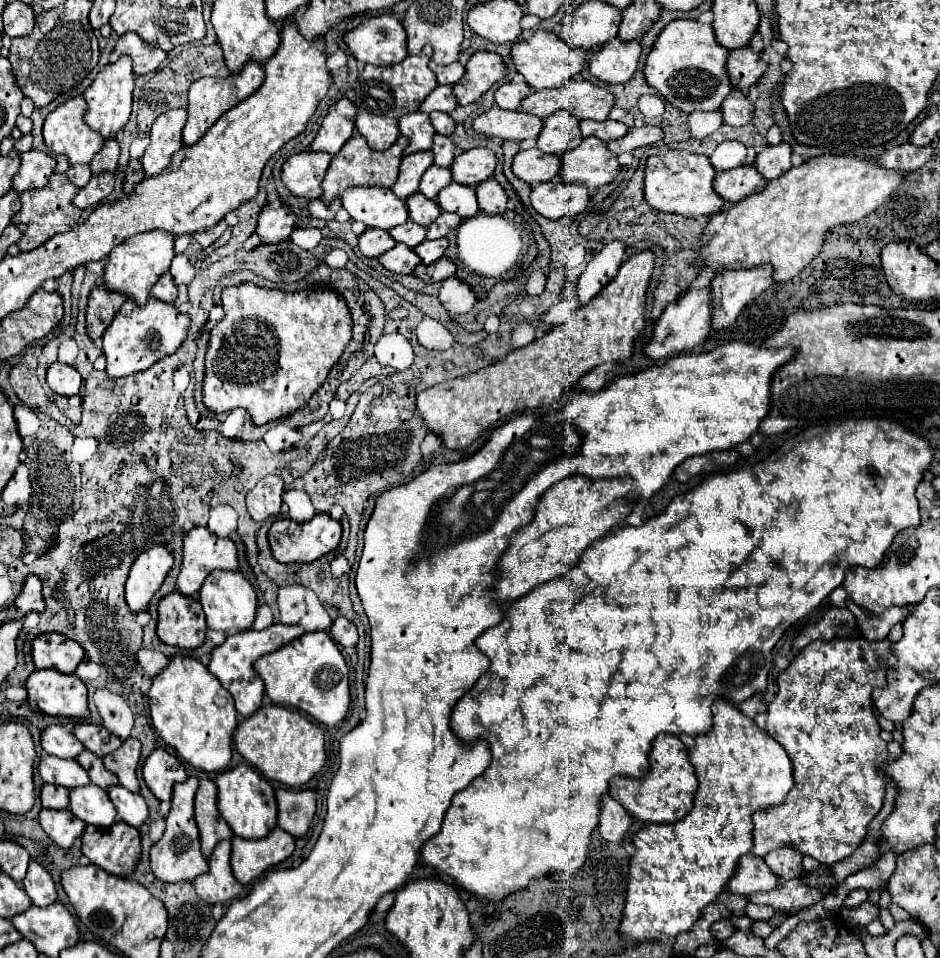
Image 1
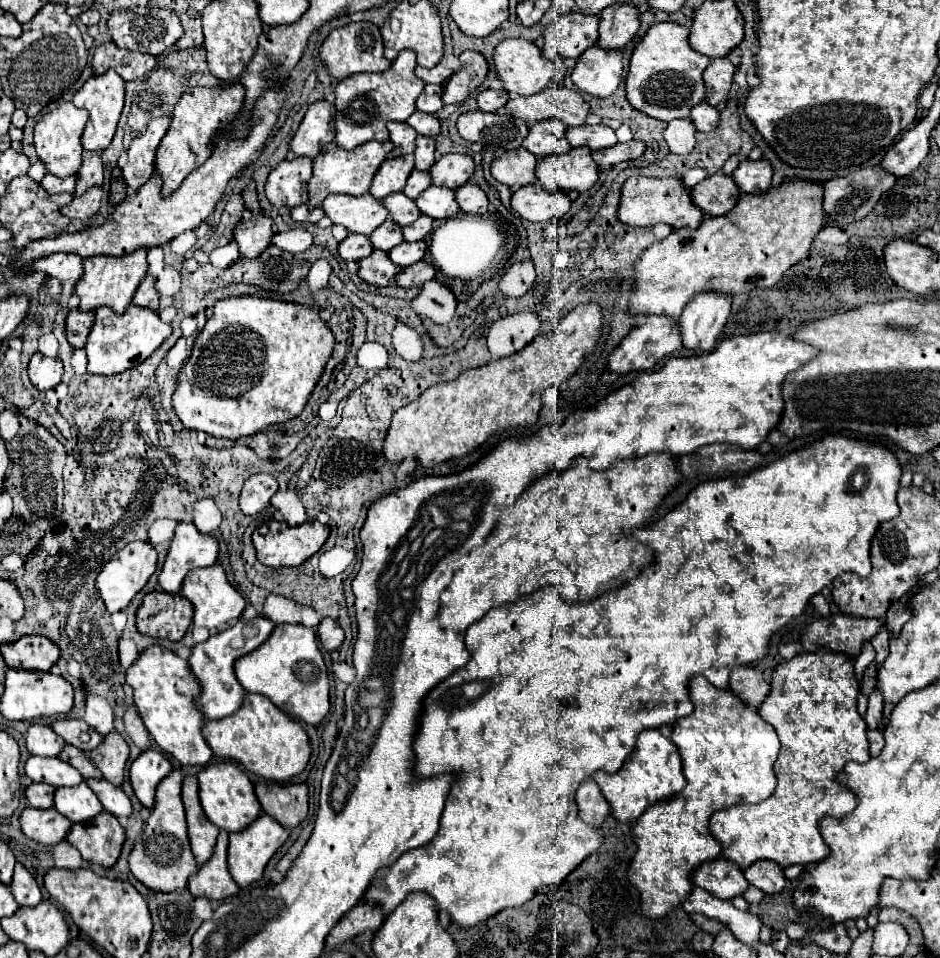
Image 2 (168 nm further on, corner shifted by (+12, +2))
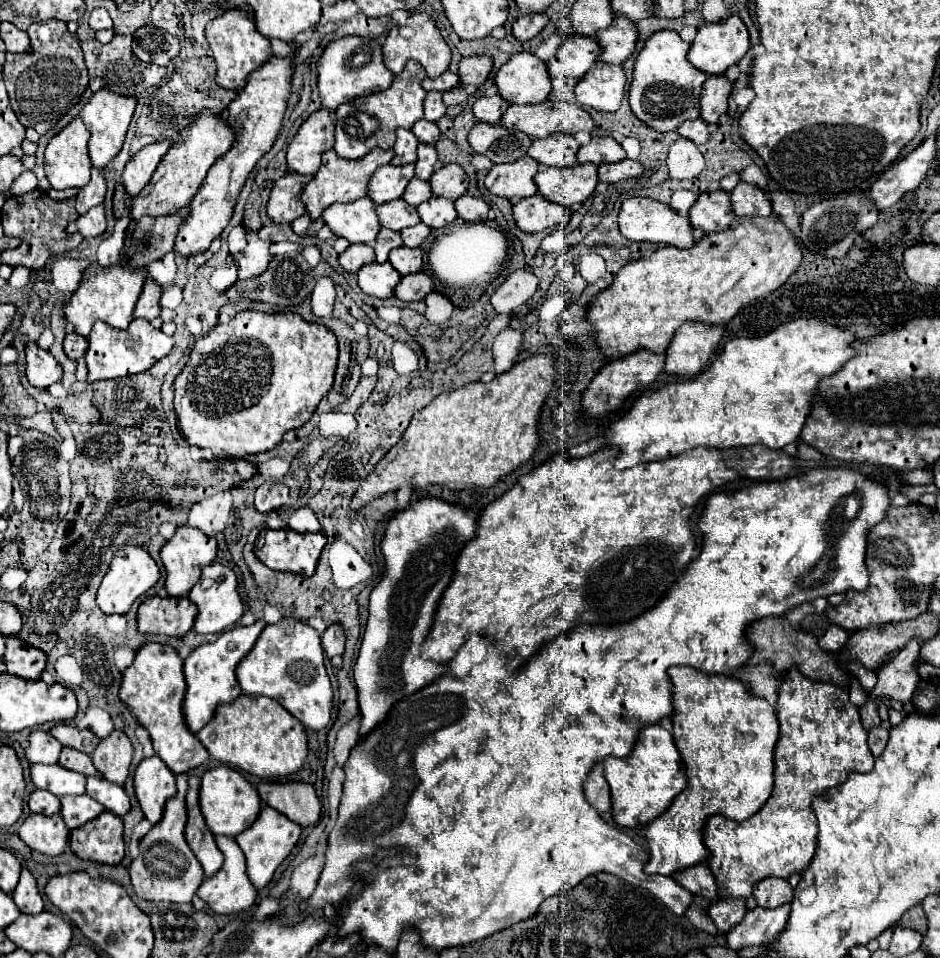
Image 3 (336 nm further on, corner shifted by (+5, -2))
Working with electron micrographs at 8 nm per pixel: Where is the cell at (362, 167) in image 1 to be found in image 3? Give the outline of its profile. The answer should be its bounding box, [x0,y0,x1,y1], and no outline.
[302,148,394,220]

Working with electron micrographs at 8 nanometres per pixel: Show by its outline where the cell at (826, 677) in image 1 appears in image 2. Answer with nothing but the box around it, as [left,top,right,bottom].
[709,650,869,870]

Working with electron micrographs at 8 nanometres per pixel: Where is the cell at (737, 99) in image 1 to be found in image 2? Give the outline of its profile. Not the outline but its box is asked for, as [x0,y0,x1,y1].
[689,102,719,132]

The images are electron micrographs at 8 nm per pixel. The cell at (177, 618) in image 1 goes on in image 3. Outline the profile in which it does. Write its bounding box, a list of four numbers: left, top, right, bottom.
[138,598,196,638]

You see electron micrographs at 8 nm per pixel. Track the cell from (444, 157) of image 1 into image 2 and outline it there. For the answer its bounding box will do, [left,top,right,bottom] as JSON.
[415,136,435,170]

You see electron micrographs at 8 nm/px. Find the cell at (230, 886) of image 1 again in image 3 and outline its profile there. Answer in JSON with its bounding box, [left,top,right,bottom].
[198,836,256,914]

